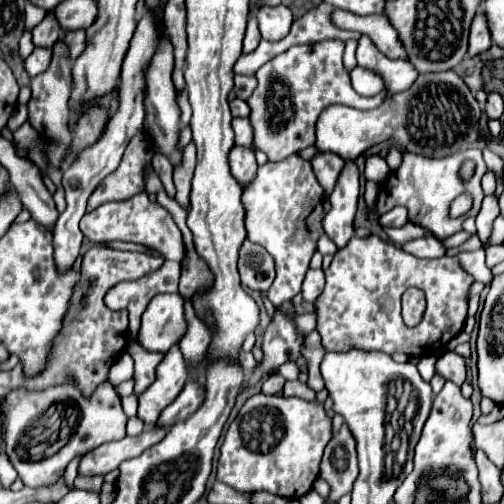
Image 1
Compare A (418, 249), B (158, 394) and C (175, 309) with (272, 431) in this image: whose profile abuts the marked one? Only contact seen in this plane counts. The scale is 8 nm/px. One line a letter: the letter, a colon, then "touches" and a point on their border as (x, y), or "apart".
A: apart
B: apart
C: apart

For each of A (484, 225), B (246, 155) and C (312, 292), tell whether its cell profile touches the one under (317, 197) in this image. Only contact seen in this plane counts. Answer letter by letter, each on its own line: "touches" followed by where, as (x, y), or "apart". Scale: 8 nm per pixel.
A: apart
B: touches (254, 178)
C: touches (303, 280)

